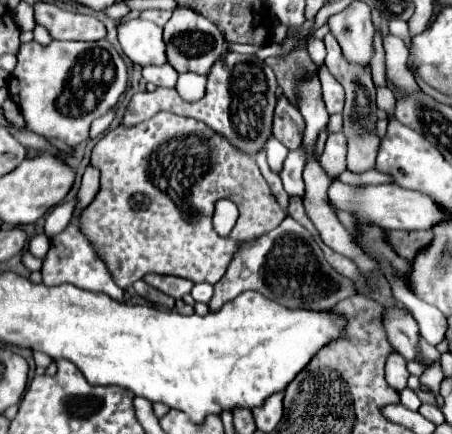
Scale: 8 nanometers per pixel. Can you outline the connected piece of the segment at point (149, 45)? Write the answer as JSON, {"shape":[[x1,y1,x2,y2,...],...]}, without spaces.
{"shape":[[129,19,119,25,119,43,123,53,137,65,163,65,165,43,163,29,145,19]]}

